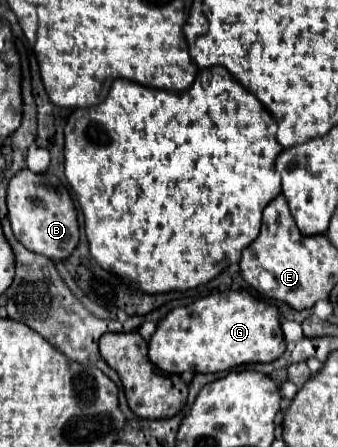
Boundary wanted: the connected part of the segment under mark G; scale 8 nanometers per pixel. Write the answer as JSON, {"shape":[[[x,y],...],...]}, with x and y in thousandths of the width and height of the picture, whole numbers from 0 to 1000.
{"shape":[[[731,647],[713,651],[654,651],[624,655],[553,687],[524,687],[500,696],[464,727],[459,749],[441,763],[447,808],[488,834],[648,834],[725,812],[796,812],[843,790],[843,758],[831,736],[825,691],[802,673],[754,669]]]}

